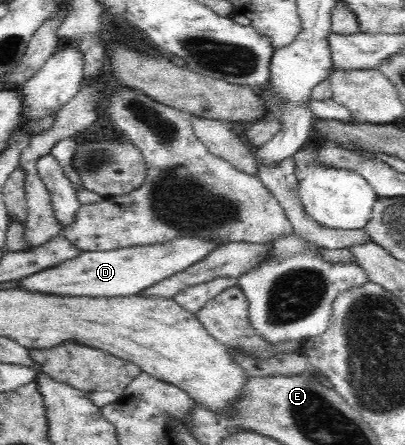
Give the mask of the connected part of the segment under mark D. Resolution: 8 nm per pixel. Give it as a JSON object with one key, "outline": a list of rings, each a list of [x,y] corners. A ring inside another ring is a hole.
{"outline":[[[176,237],[165,243],[140,245],[101,252],[81,252],[78,257],[54,267],[43,269],[19,279],[17,286],[26,291],[49,293],[60,297],[120,297],[139,294],[160,280],[183,272],[189,265],[200,261],[222,243],[199,237]]]}

